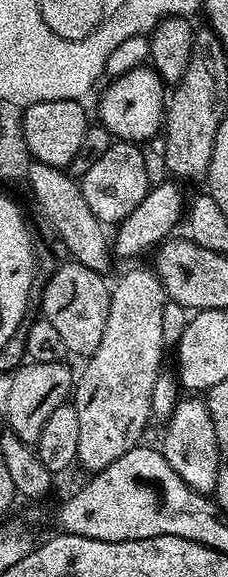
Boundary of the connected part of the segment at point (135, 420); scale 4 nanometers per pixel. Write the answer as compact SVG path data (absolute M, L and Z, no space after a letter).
M153 267L130 268L123 274L122 280L113 281L108 306L108 322L104 322L104 338L100 346L85 361L86 369L77 377L72 392L72 403L76 415L80 418L80 446L77 463L93 474L104 470L122 454L127 454L140 444L142 431L146 423L152 420L150 403L152 402L153 383L160 375L158 367L162 364L164 350L163 313L167 304L166 287L160 282Z

